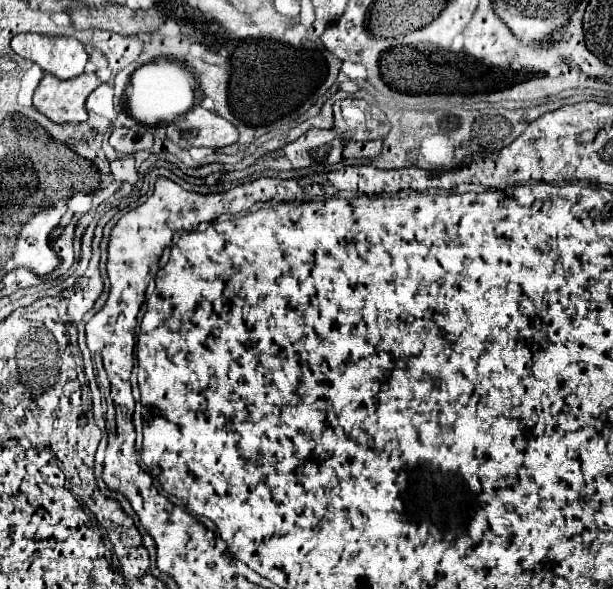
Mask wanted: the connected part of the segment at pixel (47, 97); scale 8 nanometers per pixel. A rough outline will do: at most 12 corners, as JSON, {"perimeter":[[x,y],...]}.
{"perimeter":[[95,72],[45,74],[33,106],[57,124],[85,122]]}

